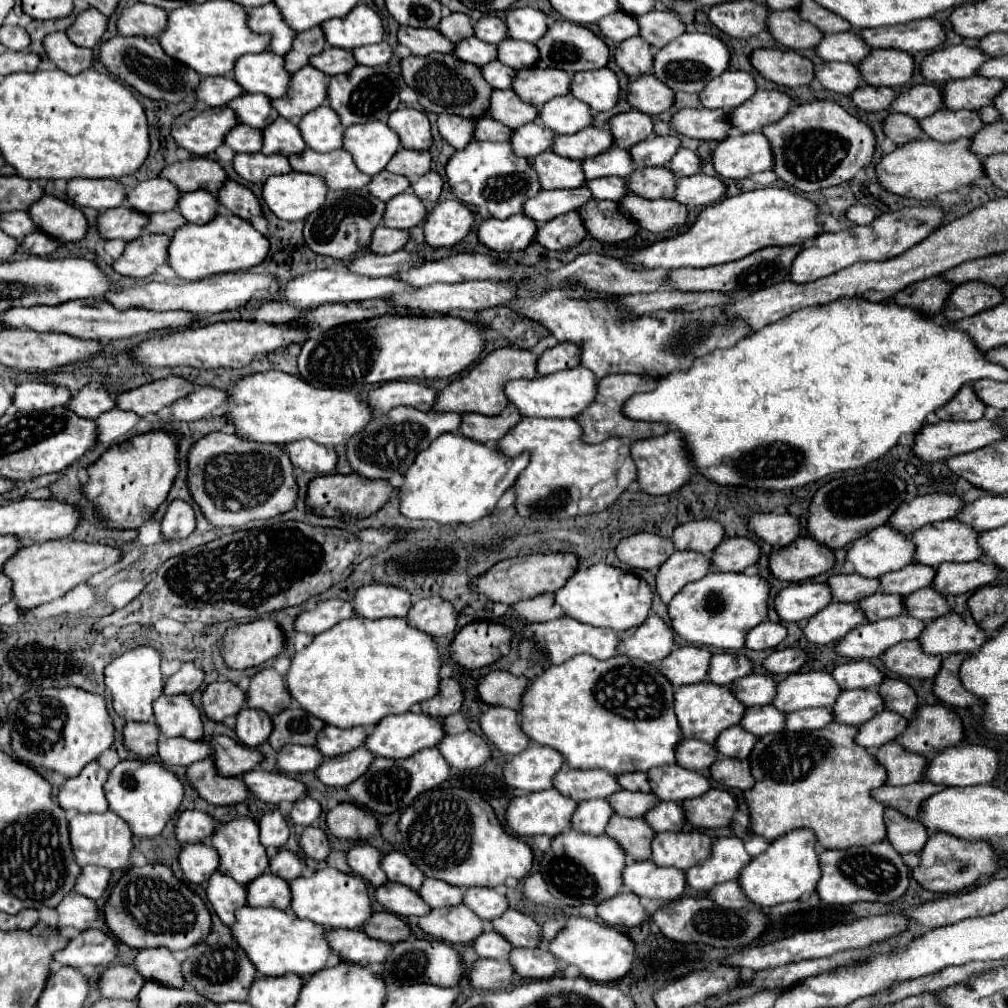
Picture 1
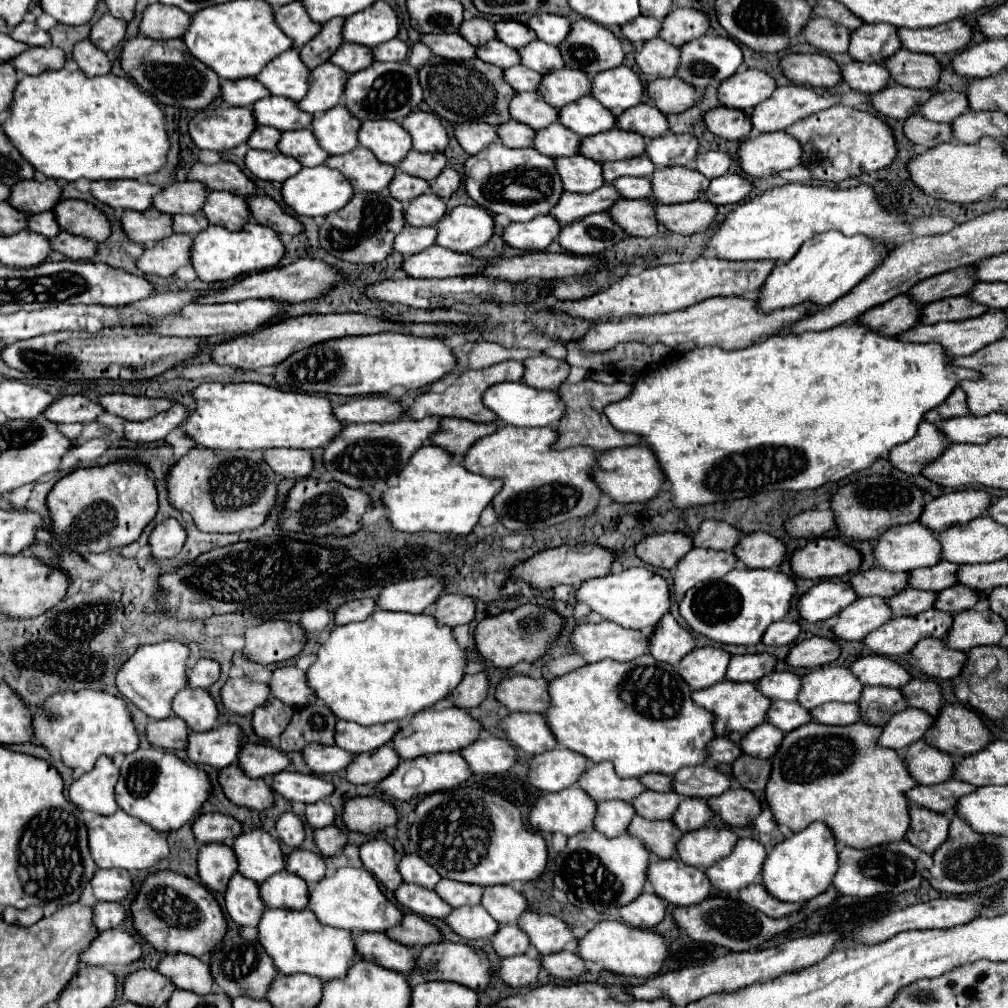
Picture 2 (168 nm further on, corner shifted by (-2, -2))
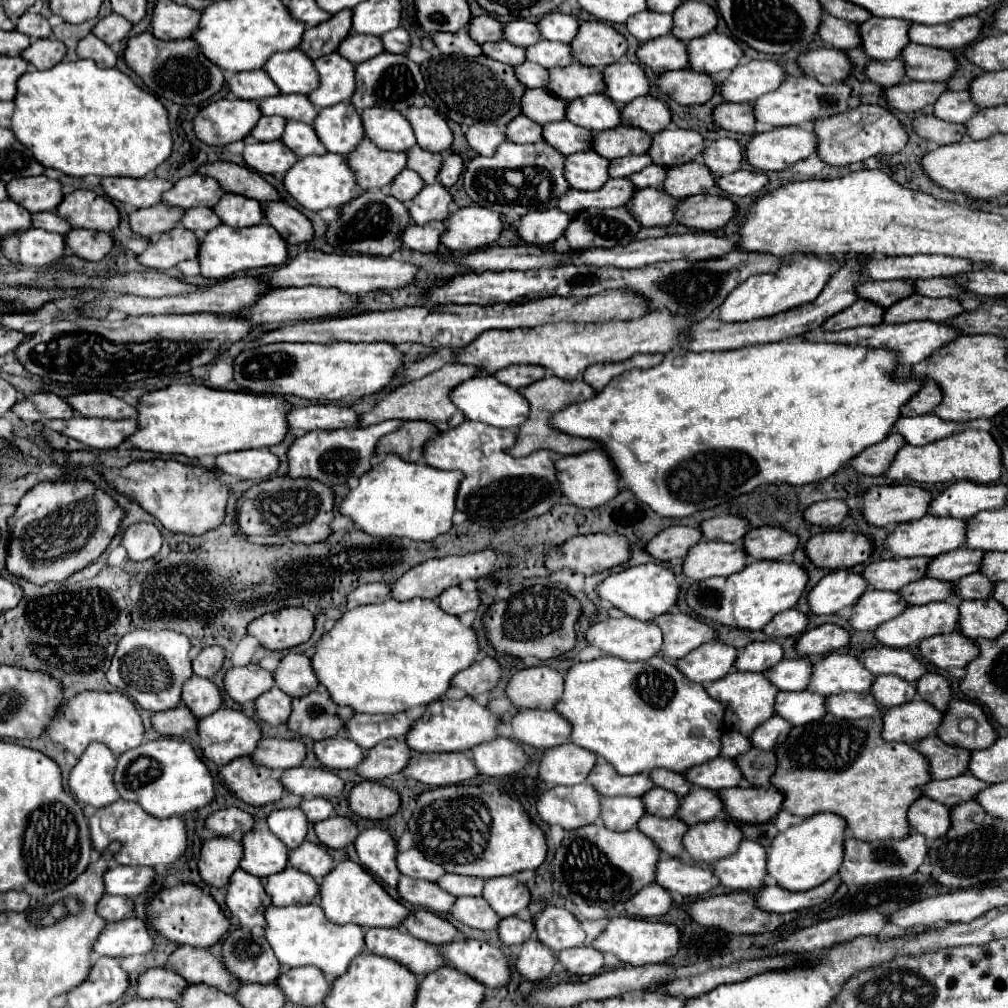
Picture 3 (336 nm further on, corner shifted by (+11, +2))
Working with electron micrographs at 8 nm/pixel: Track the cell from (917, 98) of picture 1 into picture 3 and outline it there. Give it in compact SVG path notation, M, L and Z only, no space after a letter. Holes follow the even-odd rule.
M945 92L933 106L933 114L945 122L967 122L979 112L979 106L971 100L969 92Z

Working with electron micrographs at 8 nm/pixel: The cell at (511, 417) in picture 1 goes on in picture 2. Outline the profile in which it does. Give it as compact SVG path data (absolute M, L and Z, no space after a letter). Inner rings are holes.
M442 418L442 428L438 436L434 436L430 442L448 448L448 452L452 452L454 456L464 456L476 440L496 432L498 424L500 420L490 424L480 424L464 418Z

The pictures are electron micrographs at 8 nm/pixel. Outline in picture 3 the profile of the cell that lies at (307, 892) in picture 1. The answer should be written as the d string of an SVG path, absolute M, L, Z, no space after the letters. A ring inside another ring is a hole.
M345 860L337 864L329 876L323 878L321 882L321 908L333 920L335 924L359 924L363 928L373 928L373 926L401 926L401 922L411 914L407 906L391 898L385 888L357 862Z

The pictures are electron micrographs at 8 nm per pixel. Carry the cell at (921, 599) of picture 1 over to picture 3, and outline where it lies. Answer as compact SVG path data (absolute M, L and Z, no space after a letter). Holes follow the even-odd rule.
M981 572L969 574L969 576L961 578L961 580L955 584L955 588L957 588L955 596L959 596L961 600L991 598L991 596L993 596L993 586L995 586L995 584L993 584L985 574L981 574Z

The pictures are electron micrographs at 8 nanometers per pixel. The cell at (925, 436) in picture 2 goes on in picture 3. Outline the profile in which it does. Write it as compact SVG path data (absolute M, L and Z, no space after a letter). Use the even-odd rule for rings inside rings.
M891 432L881 442L873 444L873 446L865 448L861 454L857 454L849 464L859 474L881 476L881 474L885 474L885 470L889 468L889 462L893 460L893 456L897 454L897 450L903 444L905 444L905 440L901 440L901 436Z

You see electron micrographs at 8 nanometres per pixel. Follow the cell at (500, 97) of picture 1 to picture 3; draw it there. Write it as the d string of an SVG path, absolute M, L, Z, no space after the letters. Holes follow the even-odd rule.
M535 88L525 92L523 100L523 114L535 120L537 124L549 124L557 120L565 120L567 100L553 96L545 88Z

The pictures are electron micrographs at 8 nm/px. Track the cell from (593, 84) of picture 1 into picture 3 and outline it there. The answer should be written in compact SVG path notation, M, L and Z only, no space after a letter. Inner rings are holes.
M615 62L603 70L605 74L605 96L613 98L613 102L625 106L631 100L649 94L649 80L641 64L635 62Z

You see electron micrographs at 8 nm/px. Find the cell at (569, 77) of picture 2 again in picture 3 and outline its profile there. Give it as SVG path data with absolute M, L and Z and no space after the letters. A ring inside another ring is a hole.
M575 62L565 68L551 68L547 88L555 96L571 102L571 100L583 98L587 94L605 92L605 82L603 82L601 70Z

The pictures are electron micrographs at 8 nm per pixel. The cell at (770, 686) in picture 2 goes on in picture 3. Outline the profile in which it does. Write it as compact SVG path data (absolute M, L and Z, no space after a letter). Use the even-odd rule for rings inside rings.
M809 658L781 660L781 664L773 666L765 674L779 690L805 690L811 682L813 664Z

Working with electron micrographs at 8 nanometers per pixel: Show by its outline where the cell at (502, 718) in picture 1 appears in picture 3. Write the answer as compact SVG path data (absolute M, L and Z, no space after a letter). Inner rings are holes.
M521 710L511 724L515 738L535 748L555 748L571 736L571 724L555 710Z

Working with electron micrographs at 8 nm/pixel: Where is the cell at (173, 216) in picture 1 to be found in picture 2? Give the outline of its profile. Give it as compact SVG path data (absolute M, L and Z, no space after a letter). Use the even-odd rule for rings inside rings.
M190 214L190 216L172 216L172 230L182 234L198 234L204 228L208 228L208 222L202 214Z

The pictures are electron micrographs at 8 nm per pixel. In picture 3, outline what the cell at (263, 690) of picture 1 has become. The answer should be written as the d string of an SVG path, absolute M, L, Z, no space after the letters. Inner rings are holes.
M287 654L281 664L277 666L277 670L273 672L275 676L275 684L283 690L289 692L289 696L305 696L313 690L317 690L319 680L313 674L313 666L311 666L311 658L305 654Z

